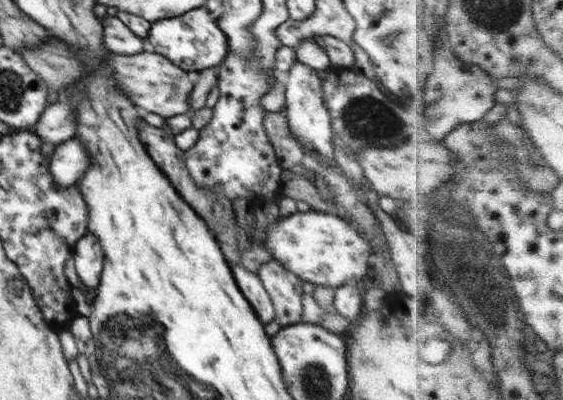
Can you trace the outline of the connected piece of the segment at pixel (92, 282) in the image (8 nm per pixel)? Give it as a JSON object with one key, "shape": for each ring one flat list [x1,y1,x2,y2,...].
{"shape":[[87,233,76,242,73,260,81,282,95,289,99,285,104,262,103,251,95,235]]}

